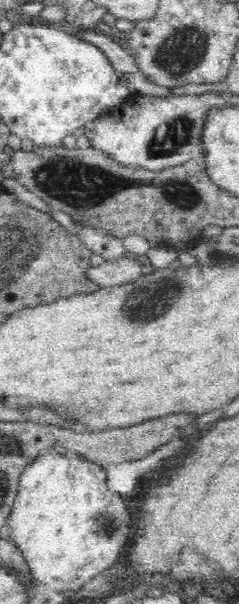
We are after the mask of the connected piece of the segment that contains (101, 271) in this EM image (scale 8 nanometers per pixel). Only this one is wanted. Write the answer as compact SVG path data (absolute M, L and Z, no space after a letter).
M130 255L121 261L107 261L103 265L86 268L85 275L99 288L121 287L142 277L141 265L136 257Z

